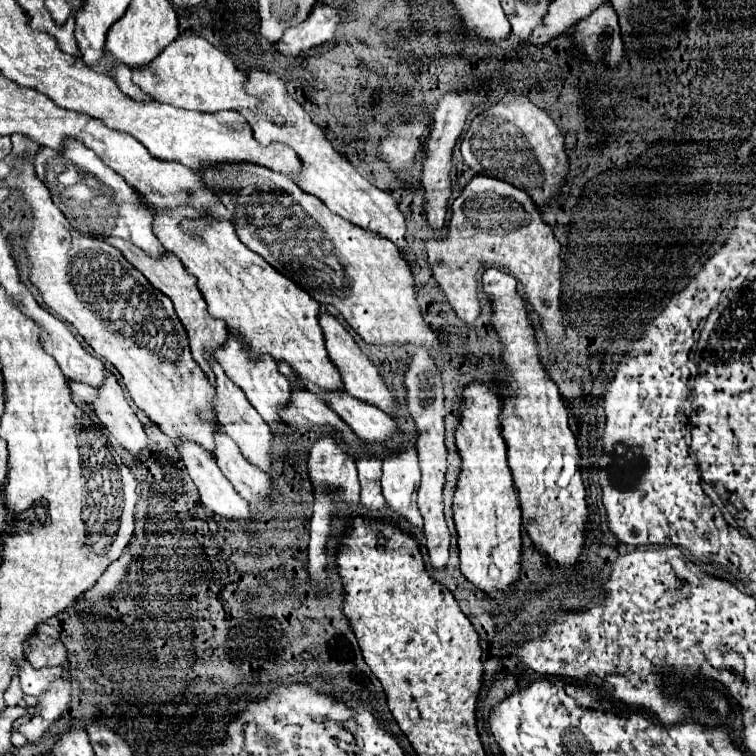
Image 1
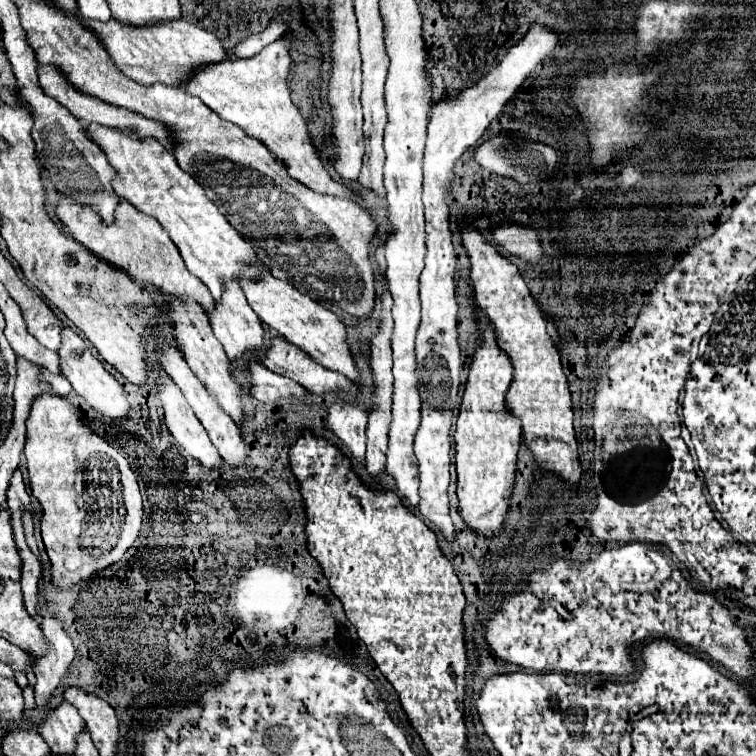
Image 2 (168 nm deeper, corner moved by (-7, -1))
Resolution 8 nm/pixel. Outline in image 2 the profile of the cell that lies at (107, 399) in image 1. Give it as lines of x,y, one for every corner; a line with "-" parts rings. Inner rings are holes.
63,325
63,339
61,339
61,347
59,347
57,355
59,355
61,375
73,385
73,391
77,395
81,395
97,413
113,417
113,419
121,419
129,413
129,403
127,403
127,397
123,395
123,389
121,389
119,381
89,351
85,341
67,325

